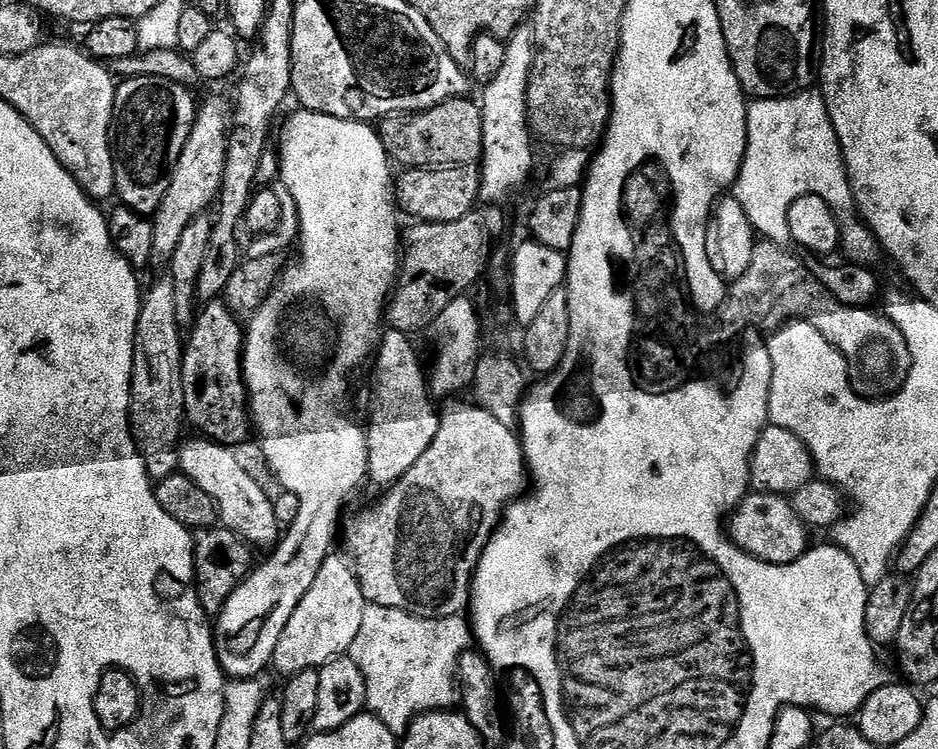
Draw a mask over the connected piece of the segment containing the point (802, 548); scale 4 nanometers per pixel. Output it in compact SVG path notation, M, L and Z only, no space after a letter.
M756 490L745 496L743 502L736 507L736 511L730 517L730 535L739 548L743 548L754 558L767 564L790 564L802 558L810 548L809 529L798 518L798 514L792 508L791 499L786 496L776 496L773 492Z

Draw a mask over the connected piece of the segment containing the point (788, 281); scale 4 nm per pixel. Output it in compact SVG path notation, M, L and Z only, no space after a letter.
M757 241L749 269L729 285L723 303L714 314L713 328L703 333L702 339L715 344L733 343L748 327L768 334L794 320L806 321L846 357L854 391L861 398L875 395L878 382L888 379L892 372L892 356L887 343L899 341L900 332L891 320L874 313L873 309L842 305L808 272L803 259L784 250L772 241Z

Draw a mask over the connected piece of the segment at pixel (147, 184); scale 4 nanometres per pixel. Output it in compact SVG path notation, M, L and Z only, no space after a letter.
M134 76L123 83L116 89L116 109L112 116L116 196L123 207L151 217L162 198L166 198L166 190L170 190L174 166L178 166L178 158L196 121L198 100L188 93L191 91L185 85L166 78Z

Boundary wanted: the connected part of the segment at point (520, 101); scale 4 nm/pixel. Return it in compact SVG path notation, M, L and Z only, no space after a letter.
M521 26L509 36L504 49L506 59L494 82L483 85L482 146L484 158L480 161L480 198L485 205L500 206L528 180L532 172L532 144L534 137L528 126L528 79L536 53L536 41L531 27Z

